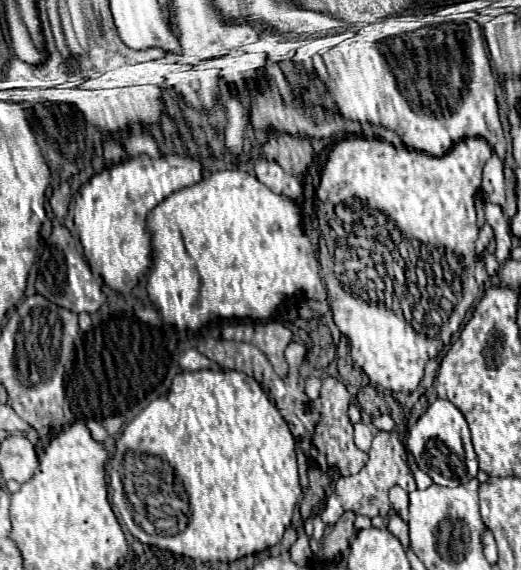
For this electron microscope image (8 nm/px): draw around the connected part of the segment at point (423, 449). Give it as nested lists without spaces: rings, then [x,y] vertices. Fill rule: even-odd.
[[[436,400],[430,404],[426,414],[414,424],[414,428],[408,432],[406,440],[408,450],[416,458],[416,464],[422,472],[426,472],[434,484],[438,486],[460,486],[476,478],[478,474],[478,456],[474,452],[468,424],[462,416],[462,412],[448,400]]]

